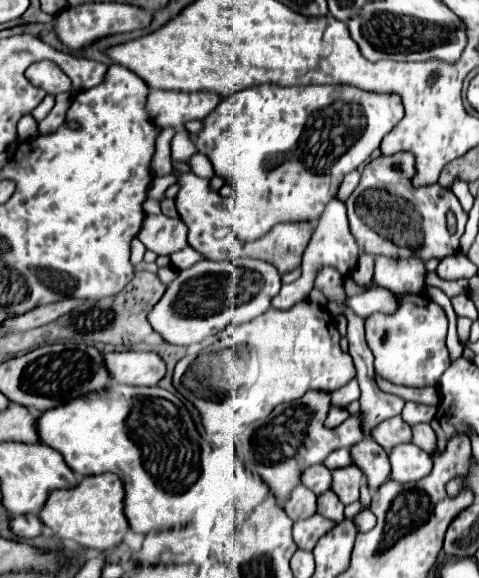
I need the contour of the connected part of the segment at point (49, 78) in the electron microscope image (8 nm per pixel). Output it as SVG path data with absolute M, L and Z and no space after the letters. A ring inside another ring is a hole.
M41 60L37 64L31 64L25 72L27 80L37 86L43 88L47 94L59 94L59 92L71 92L71 80L65 72L61 72L61 68L57 68L57 64L49 62L49 60Z

